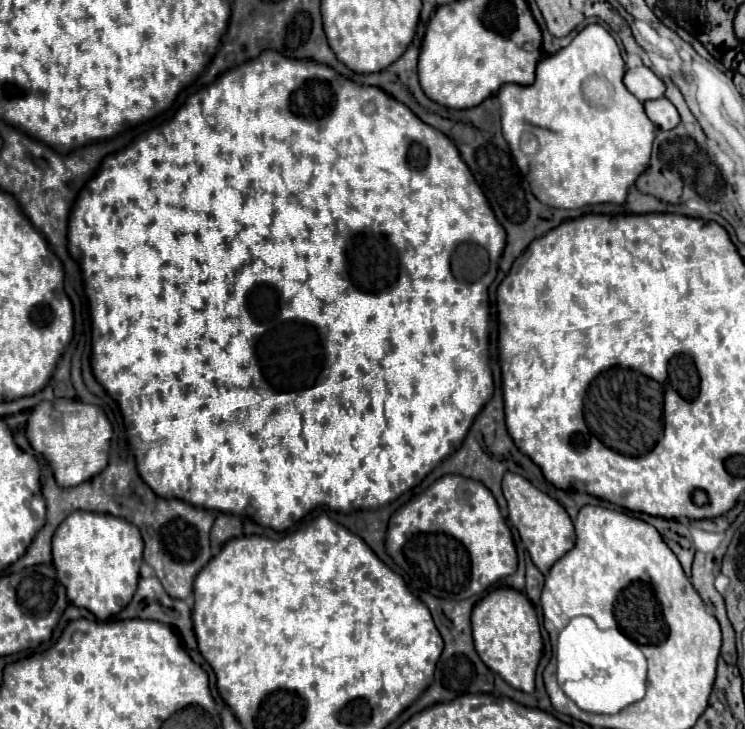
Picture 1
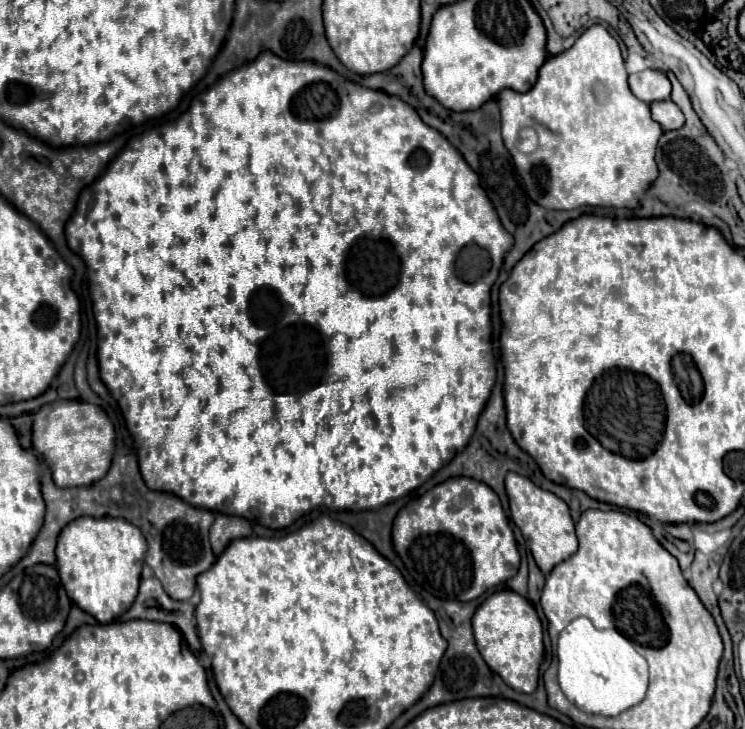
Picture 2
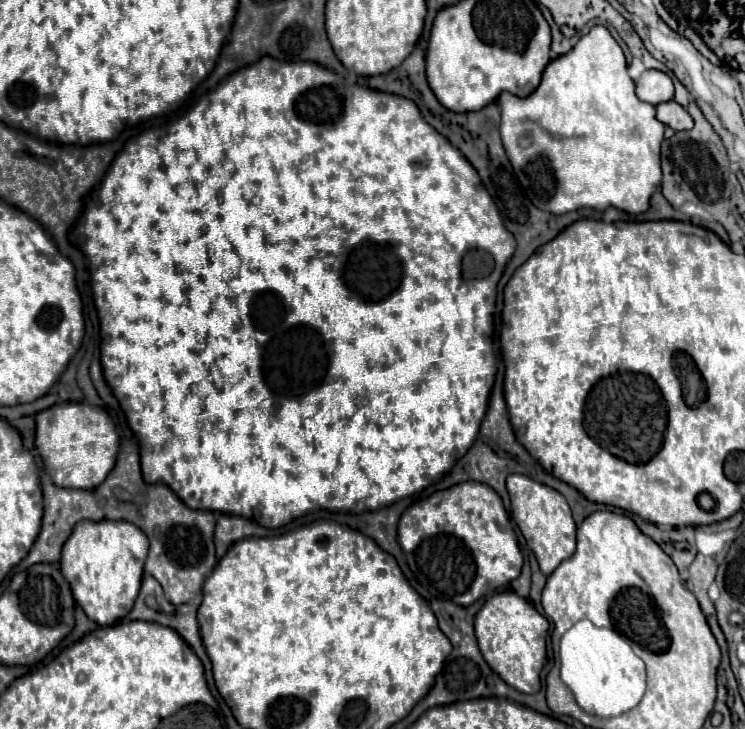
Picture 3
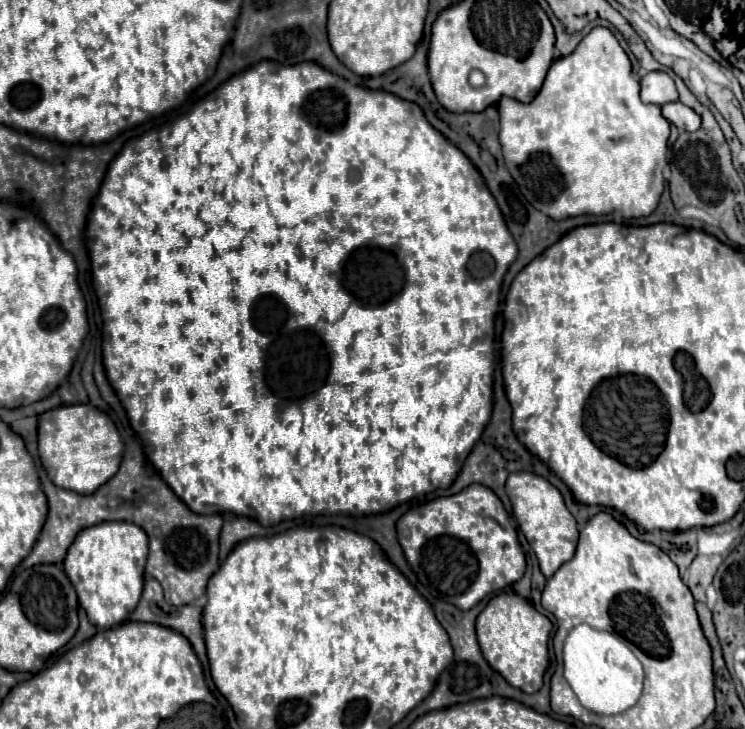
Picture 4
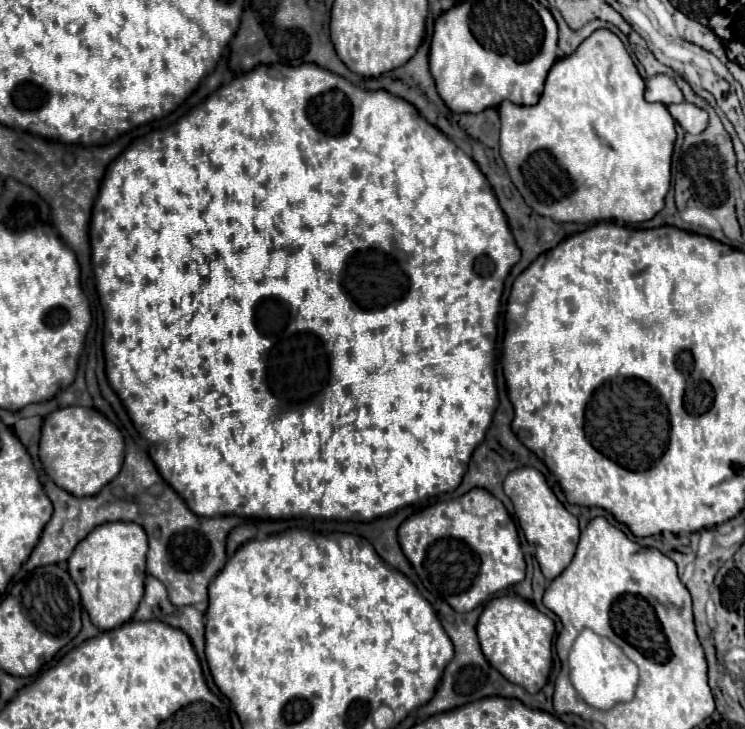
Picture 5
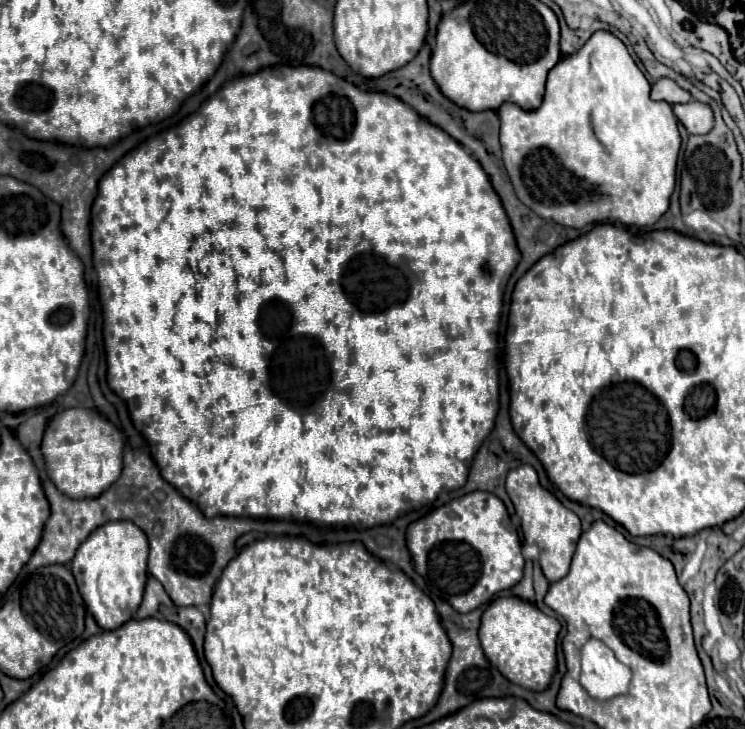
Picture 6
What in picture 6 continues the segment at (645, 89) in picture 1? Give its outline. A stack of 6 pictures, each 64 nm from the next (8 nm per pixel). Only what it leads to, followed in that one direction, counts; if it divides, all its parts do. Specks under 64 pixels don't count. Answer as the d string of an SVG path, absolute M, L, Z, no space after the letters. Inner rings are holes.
M660 78L652 84L652 100L664 100L668 104L682 104L682 102L690 102L692 96L688 90L680 88L674 80Z

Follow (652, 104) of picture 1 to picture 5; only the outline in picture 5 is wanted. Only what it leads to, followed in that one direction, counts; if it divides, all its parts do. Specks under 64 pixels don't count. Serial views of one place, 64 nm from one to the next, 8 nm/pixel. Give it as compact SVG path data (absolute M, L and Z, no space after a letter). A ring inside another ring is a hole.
M680 102L680 104L670 104L668 106L672 118L688 132L688 134L700 134L704 132L704 128L708 126L708 112L704 112L702 108L688 104L688 102Z

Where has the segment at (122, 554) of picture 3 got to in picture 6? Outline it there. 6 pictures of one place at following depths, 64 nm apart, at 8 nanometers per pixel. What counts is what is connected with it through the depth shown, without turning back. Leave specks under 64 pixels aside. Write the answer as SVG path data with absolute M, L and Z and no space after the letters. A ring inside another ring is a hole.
M128 520L108 522L96 528L84 544L80 544L76 556L72 558L72 574L86 602L86 608L96 618L102 630L120 628L120 624L134 618L148 580L146 572L148 540L146 534Z

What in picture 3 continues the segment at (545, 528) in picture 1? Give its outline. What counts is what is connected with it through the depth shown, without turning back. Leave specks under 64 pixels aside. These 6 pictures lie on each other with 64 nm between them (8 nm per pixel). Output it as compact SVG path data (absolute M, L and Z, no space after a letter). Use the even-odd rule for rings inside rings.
M512 474L506 480L510 502L512 502L512 518L522 530L522 536L526 538L528 546L536 554L536 560L540 564L540 570L544 576L550 576L556 566L570 558L576 550L576 524L570 512L570 506L566 498L556 492L554 488L534 482L528 476L522 474Z

